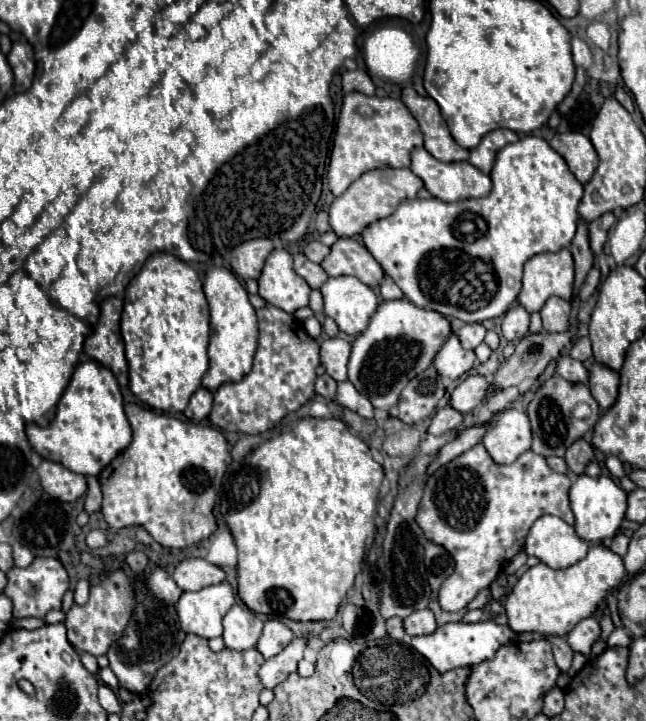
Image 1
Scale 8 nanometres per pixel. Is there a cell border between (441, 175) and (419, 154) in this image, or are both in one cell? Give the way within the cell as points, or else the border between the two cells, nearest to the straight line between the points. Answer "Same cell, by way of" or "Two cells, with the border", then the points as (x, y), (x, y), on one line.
Same cell, by way of (446, 169)

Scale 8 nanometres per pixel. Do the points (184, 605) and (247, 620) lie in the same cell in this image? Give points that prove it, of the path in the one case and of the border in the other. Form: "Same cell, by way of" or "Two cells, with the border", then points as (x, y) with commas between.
Two cells, with the border (223, 637), (224, 616), (226, 616), (226, 614), (228, 614), (228, 612), (232, 609), (232, 606), (234, 606), (235, 602)

